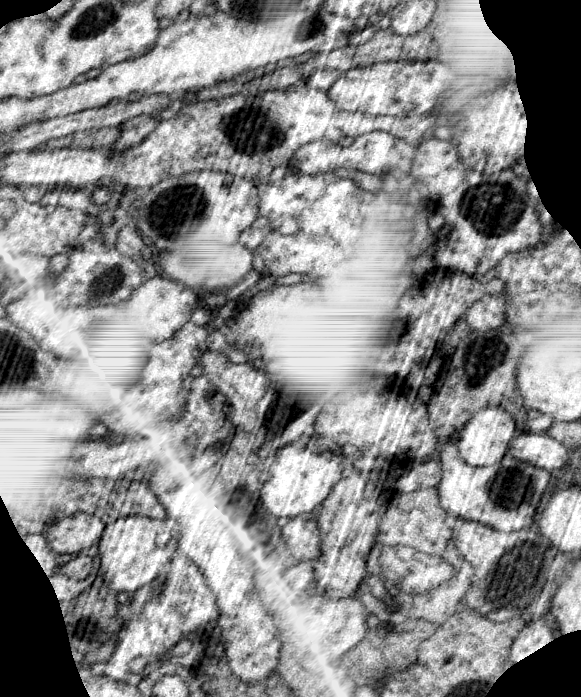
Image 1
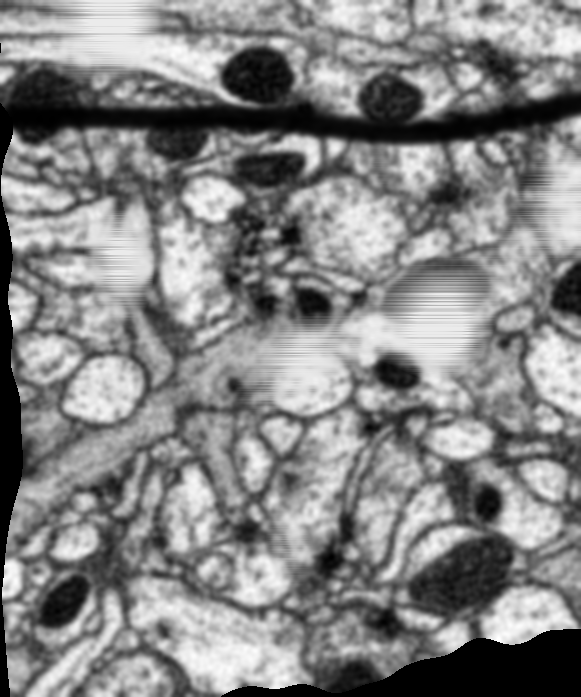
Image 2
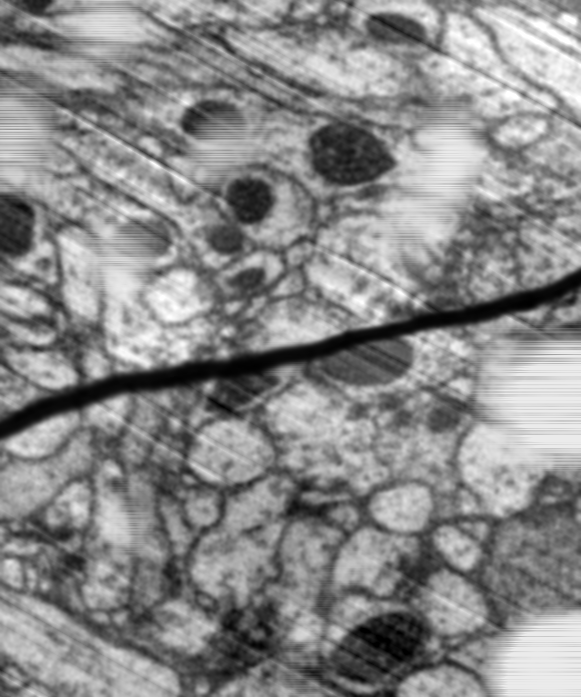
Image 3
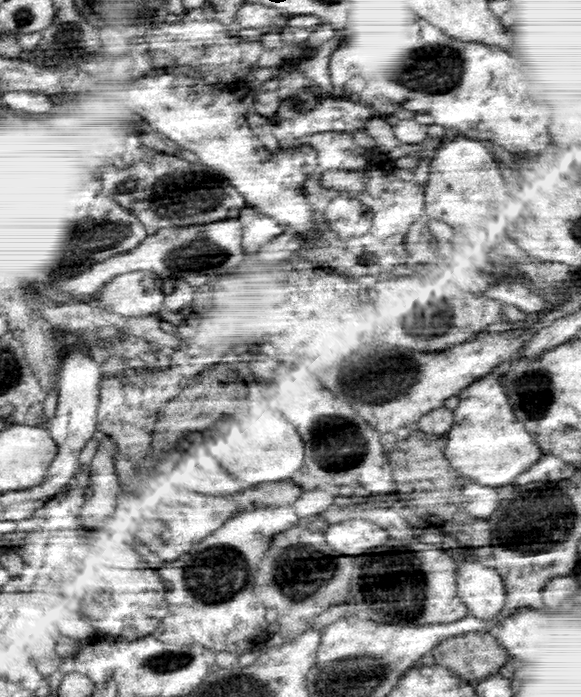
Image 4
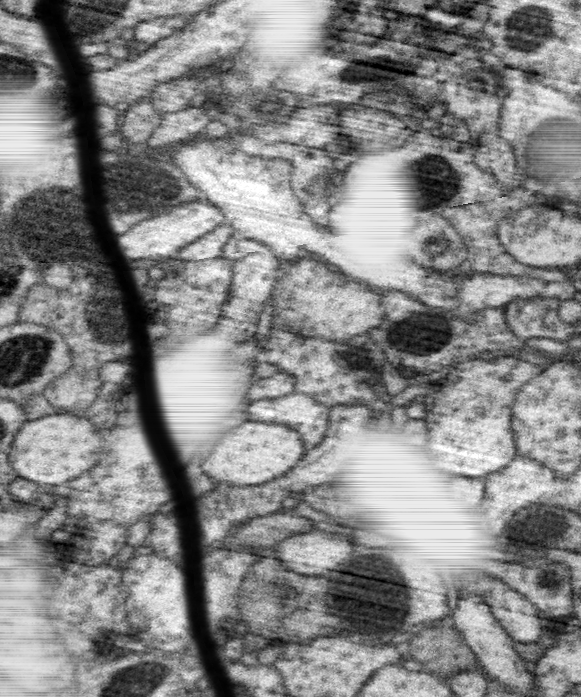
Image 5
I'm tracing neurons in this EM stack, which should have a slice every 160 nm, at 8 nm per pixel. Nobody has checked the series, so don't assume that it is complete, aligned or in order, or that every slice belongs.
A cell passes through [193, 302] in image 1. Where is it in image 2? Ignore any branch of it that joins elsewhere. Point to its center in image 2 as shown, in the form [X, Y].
[211, 199]

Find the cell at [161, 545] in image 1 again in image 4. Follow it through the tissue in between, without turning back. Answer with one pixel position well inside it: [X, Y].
[19, 459]

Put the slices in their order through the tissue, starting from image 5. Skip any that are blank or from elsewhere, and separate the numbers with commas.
5, 4, 2, 3, 1

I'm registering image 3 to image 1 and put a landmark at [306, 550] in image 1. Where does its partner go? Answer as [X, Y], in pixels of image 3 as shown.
[205, 527]

